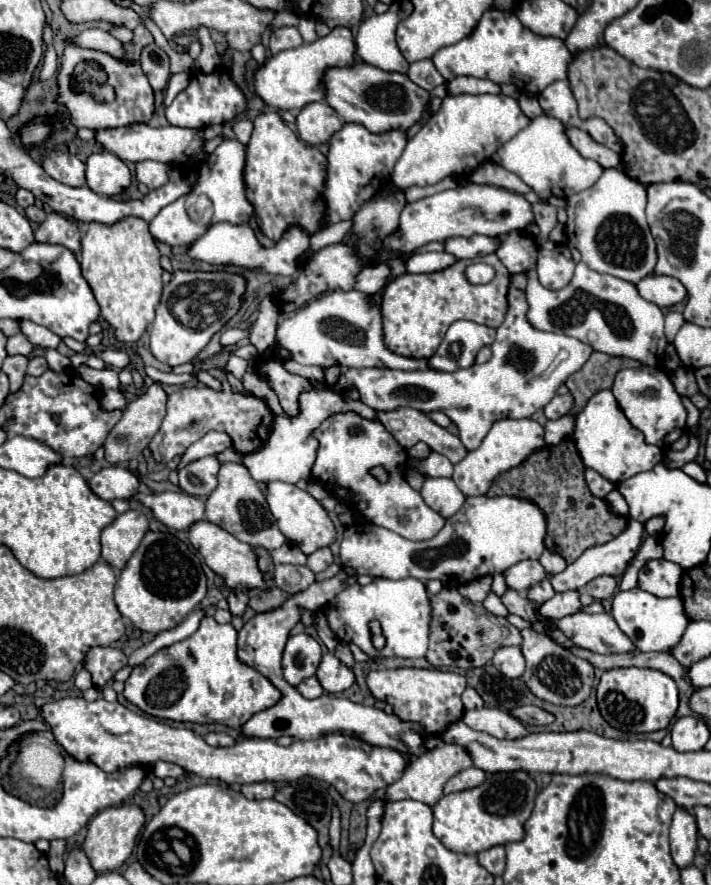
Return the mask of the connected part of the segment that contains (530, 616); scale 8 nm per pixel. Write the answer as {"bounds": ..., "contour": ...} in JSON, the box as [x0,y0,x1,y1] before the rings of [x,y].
{"bounds":[500,588,546,632],"contour":[[[508,588],[508,590],[502,594],[500,600],[502,600],[502,604],[508,608],[508,612],[518,614],[518,616],[530,620],[530,622],[534,624],[534,630],[536,630],[536,632],[546,632],[544,626],[536,620],[536,612],[534,612],[534,608],[530,606],[530,602],[528,602],[528,598],[526,598],[524,594]]]}

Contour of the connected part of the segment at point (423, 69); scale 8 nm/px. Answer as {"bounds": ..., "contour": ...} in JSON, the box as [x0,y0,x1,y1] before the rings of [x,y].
{"bounds":[408,60,446,90],"contour":[[[420,60],[420,62],[412,62],[410,70],[408,70],[408,78],[418,84],[424,90],[434,90],[436,86],[444,84],[446,80],[442,78],[442,74],[435,68],[432,60]]]}

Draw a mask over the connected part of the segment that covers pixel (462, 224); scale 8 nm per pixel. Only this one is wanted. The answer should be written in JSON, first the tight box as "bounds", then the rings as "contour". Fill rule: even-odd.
{"bounds":[384,184,534,256],"contour":[[[466,184],[454,190],[444,190],[444,192],[426,196],[412,204],[406,204],[400,214],[400,230],[394,236],[386,238],[384,244],[390,250],[398,250],[404,256],[410,256],[414,248],[420,248],[432,240],[444,242],[446,238],[452,238],[452,236],[474,236],[474,234],[500,236],[512,230],[522,232],[530,224],[534,224],[532,204],[522,194],[514,194],[496,186]],[[442,220],[452,220],[452,222],[444,224],[448,228],[442,228]]]}

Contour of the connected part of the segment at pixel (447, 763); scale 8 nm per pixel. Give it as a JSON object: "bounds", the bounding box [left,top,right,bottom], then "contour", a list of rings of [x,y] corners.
{"bounds":[384,744,472,806],"contour":[[[440,744],[438,748],[422,754],[422,756],[414,756],[404,774],[388,786],[384,800],[404,800],[404,798],[412,798],[412,800],[422,800],[428,806],[434,806],[438,802],[438,798],[442,796],[442,786],[448,782],[448,778],[452,778],[454,774],[466,770],[472,766],[472,758],[468,754],[468,750],[464,746],[456,746],[456,744]]]}

